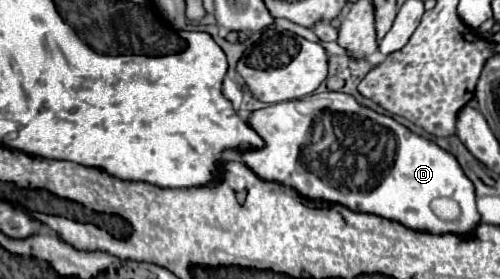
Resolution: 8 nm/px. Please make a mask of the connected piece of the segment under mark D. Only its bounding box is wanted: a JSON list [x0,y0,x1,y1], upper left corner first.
[237,92,481,236]

